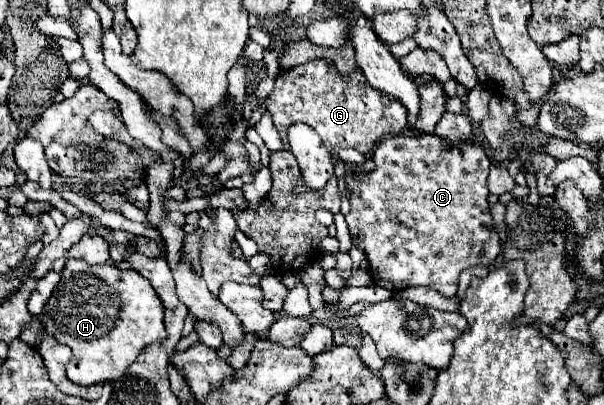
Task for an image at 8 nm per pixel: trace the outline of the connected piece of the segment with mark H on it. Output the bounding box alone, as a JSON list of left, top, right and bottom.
[40,260,164,386]

